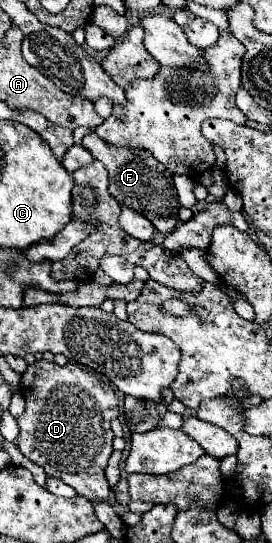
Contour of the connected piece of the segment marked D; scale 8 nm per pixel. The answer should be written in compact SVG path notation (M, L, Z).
M47 361L29 365L21 377L21 387L27 405L25 413L17 419L21 429L17 441L19 451L91 503L109 501L111 487L105 479L105 467L113 451L113 431L109 425L119 415L115 389L75 363L61 367Z

